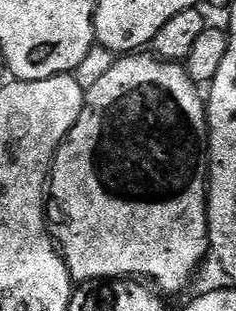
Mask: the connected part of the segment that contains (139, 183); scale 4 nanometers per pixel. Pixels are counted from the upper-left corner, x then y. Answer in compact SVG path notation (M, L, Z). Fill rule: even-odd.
M130 53L118 58L91 89L85 92L85 108L81 110L79 121L65 138L65 143L57 150L51 172L51 195L57 198L63 214L69 218L69 227L73 232L63 243L65 264L69 276L78 284L89 285L94 281L146 281L150 279L158 292L166 291L177 295L189 283L189 278L197 271L197 266L210 254L209 213L207 210L207 184L209 181L209 112L203 91L191 81L188 70L179 63L166 63L149 53Z

